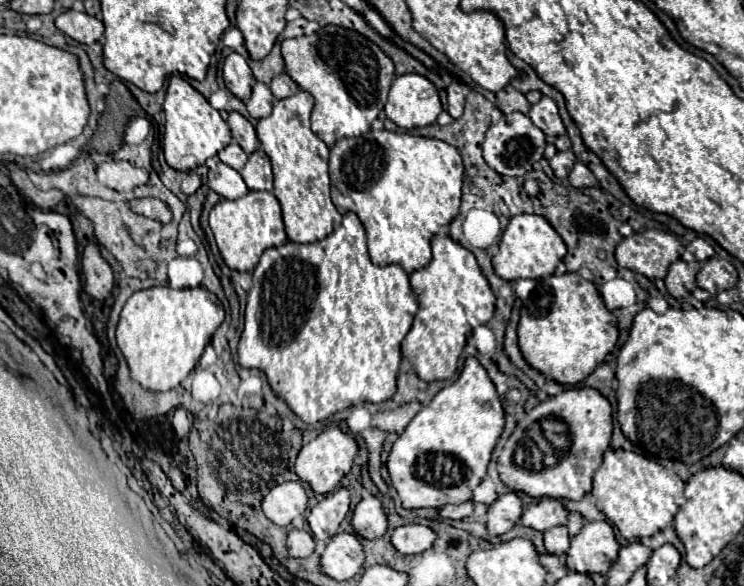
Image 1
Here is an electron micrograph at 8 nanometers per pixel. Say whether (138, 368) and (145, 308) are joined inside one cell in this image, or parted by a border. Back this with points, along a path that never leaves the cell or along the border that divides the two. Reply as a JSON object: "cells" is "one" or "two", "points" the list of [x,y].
{"cells":"one","points":[[133,347]]}

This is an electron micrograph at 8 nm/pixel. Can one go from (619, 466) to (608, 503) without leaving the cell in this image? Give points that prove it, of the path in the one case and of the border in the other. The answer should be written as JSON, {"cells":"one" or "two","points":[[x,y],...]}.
{"cells":"one","points":[[605,486]]}

